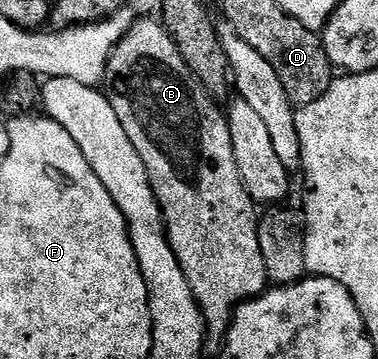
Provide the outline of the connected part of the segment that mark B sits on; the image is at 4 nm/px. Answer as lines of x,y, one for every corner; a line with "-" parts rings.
152,18
136,20
116,45
108,57
102,90
108,95
118,120
122,120
122,128
126,128
130,144
134,144
134,152
138,152
142,164
146,164
150,188
154,188
164,217
164,232
182,268
182,276
186,276
192,299
200,307
207,341
223,343
236,307
263,294
270,286
266,260
262,260
262,248
258,248
258,206
250,192
246,192
242,176
238,176
225,111
216,107
219,106
217,99
205,90
194,72
190,72
174,40
164,29
163,21
156,19
155,22

